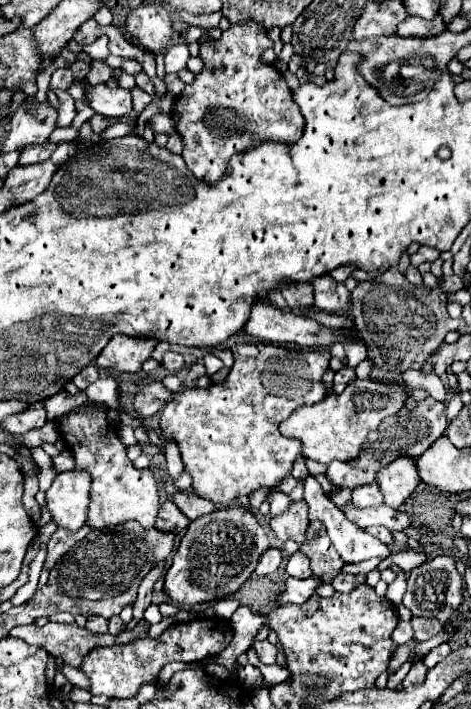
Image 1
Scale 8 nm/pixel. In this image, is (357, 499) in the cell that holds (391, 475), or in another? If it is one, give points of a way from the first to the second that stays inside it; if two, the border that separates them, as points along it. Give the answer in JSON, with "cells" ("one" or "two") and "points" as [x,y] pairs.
{"cells":"two","points":[[374,482],[377,482],[377,485],[379,486],[381,493],[383,494],[384,504]]}

